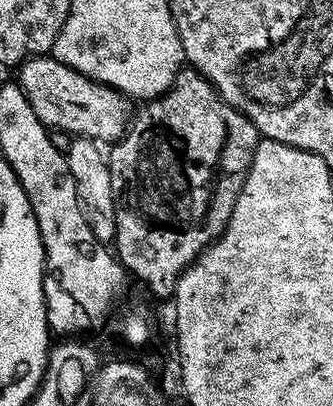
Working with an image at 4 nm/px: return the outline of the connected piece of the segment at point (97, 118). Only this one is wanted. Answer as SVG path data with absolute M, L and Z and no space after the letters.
M51 55L30 57L28 61L21 62L19 72L21 72L19 84L27 95L27 101L34 108L35 115L39 115L39 119L50 130L61 130L64 133L72 134L73 137L90 137L93 141L101 143L106 143L105 141L116 143L125 136L125 130L129 128L130 120L135 112L135 105L118 89L92 81L87 75L59 63Z

